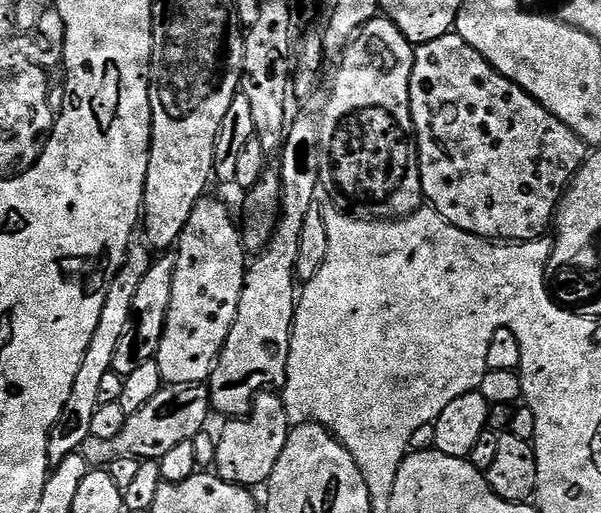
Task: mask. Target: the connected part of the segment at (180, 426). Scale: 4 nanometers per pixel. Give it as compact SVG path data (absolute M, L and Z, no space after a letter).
M182 384L181 386L165 385L164 389L146 404L146 408L138 408L136 414L129 414L126 424L122 424L122 432L114 436L114 440L98 440L91 437L86 440L82 451L89 467L106 468L114 460L138 458L141 460L159 460L170 452L177 444L190 442L205 433L208 414L213 413L212 397L208 395L207 385Z

